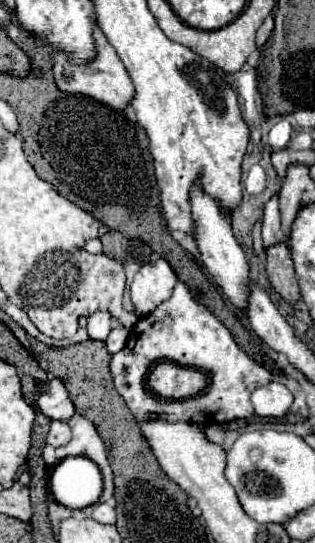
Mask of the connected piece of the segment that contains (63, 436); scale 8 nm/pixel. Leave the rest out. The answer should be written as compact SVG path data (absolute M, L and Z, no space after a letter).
M51 421L46 445L54 447L56 450L63 445L67 445L72 439L72 431L65 421Z

